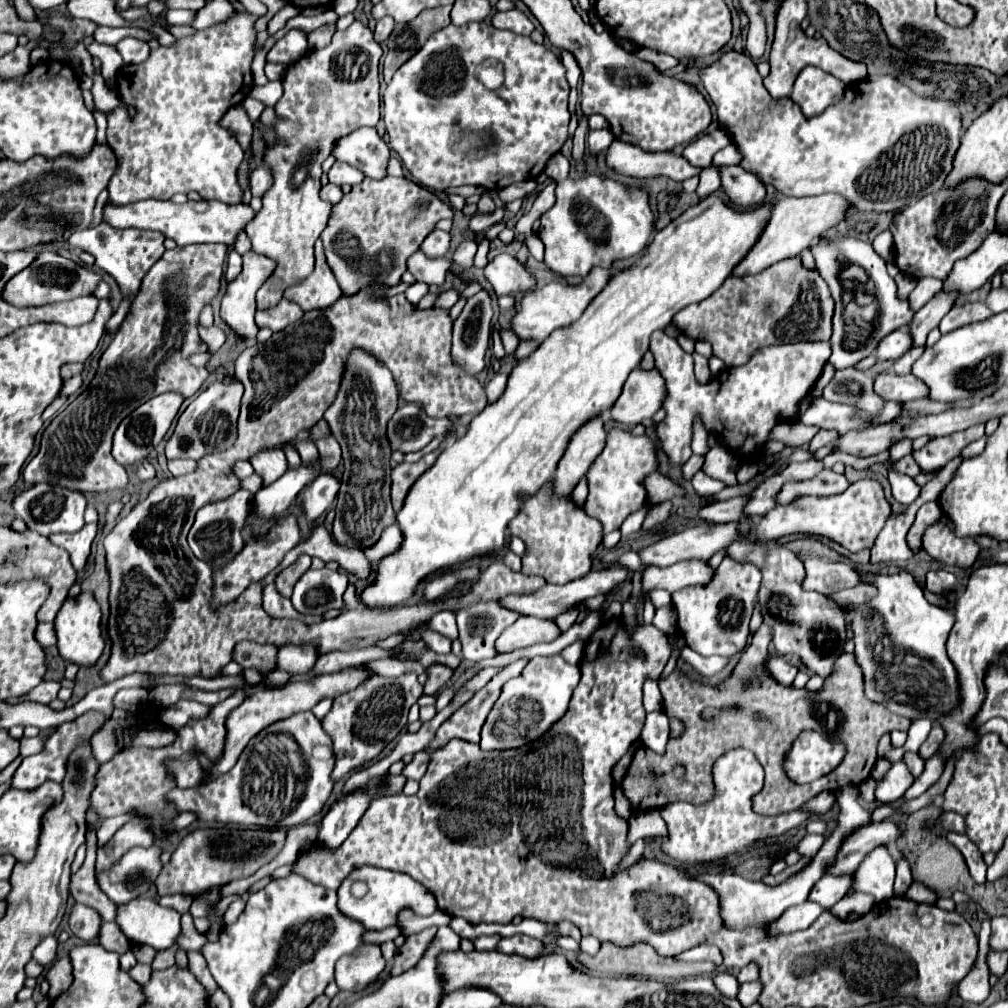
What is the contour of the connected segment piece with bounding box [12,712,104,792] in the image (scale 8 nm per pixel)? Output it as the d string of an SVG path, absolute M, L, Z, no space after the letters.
M88 712L84 716L80 716L78 720L74 722L64 722L62 726L58 726L50 738L46 740L44 744L44 750L34 754L34 756L28 756L22 760L22 764L18 766L14 778L12 778L12 788L16 790L36 790L38 786L42 786L44 782L52 780L52 782L60 782L62 776L64 776L64 764L66 764L66 756L78 746L82 744L84 740L92 738L92 734L96 734L100 730L100 726L104 724L104 716L98 716L98 712Z

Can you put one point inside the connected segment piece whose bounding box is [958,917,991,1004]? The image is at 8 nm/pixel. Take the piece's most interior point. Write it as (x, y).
(975, 988)

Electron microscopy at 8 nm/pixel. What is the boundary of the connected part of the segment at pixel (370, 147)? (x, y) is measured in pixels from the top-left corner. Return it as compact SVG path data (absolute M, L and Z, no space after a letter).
M358 128L350 136L344 136L334 146L332 156L346 164L354 164L364 176L382 180L386 176L386 164L390 160L388 144L378 136L376 128Z

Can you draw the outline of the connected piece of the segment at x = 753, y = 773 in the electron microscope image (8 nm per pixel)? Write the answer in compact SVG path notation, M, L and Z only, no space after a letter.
M746 748L724 752L712 766L712 780L714 796L710 801L697 806L689 802L674 802L659 810L668 828L668 838L662 840L660 848L682 864L722 864L730 854L738 854L758 840L778 838L812 816L806 810L792 810L776 816L758 816L754 812L752 796L762 790L764 770L756 756Z

